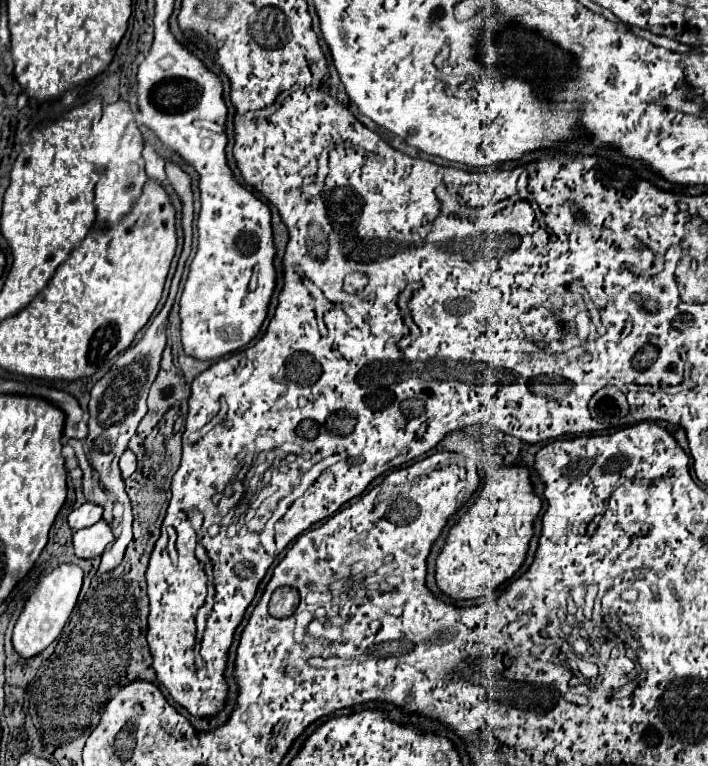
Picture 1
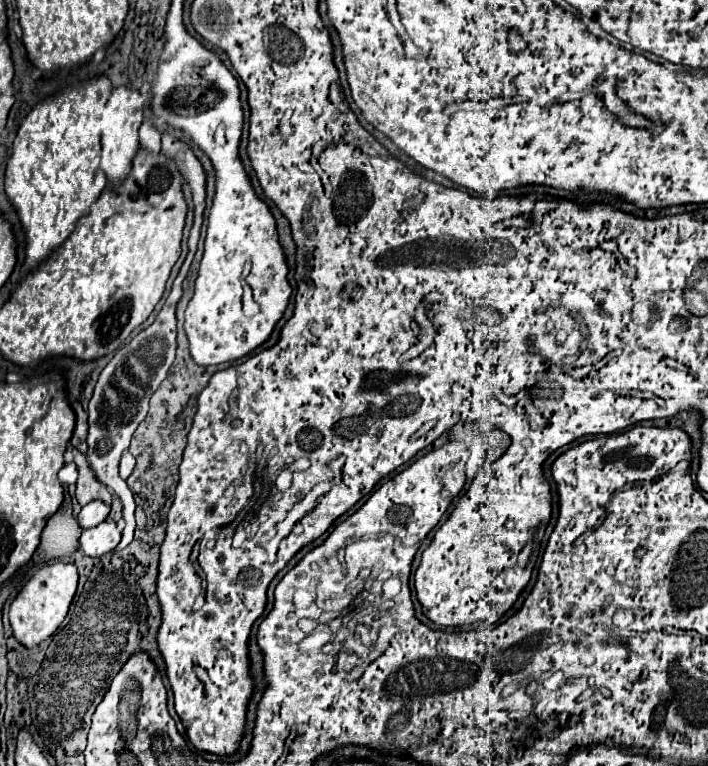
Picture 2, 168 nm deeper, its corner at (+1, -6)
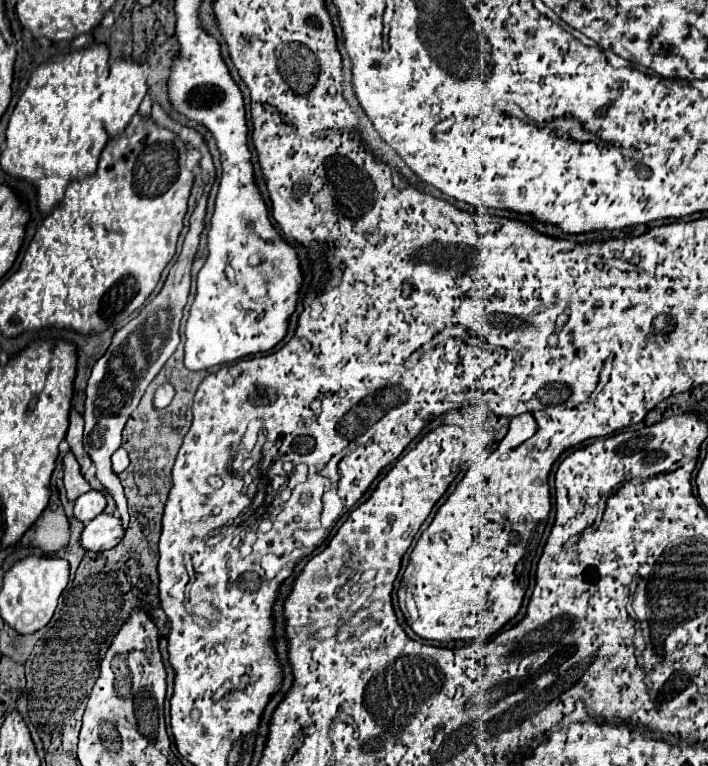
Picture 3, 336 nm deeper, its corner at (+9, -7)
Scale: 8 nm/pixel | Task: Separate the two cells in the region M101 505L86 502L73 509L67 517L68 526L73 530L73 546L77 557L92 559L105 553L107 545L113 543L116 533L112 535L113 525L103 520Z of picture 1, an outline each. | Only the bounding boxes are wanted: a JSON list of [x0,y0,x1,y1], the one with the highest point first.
[[67,502,103,530],[73,520,116,559]]

